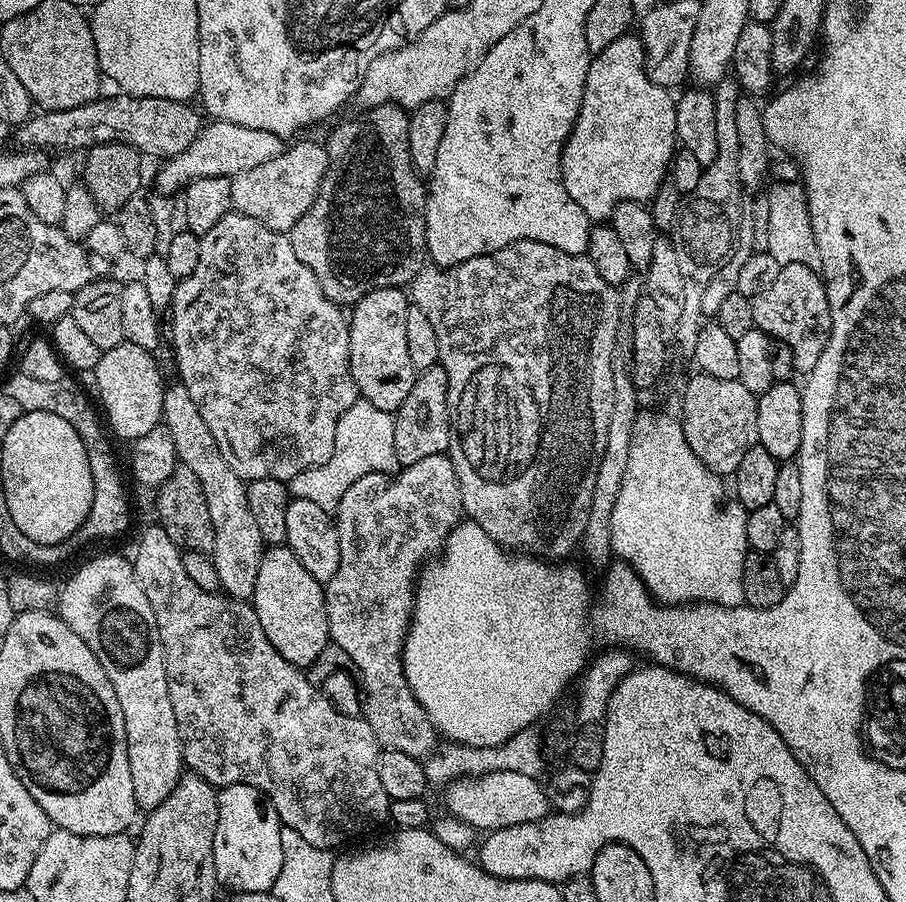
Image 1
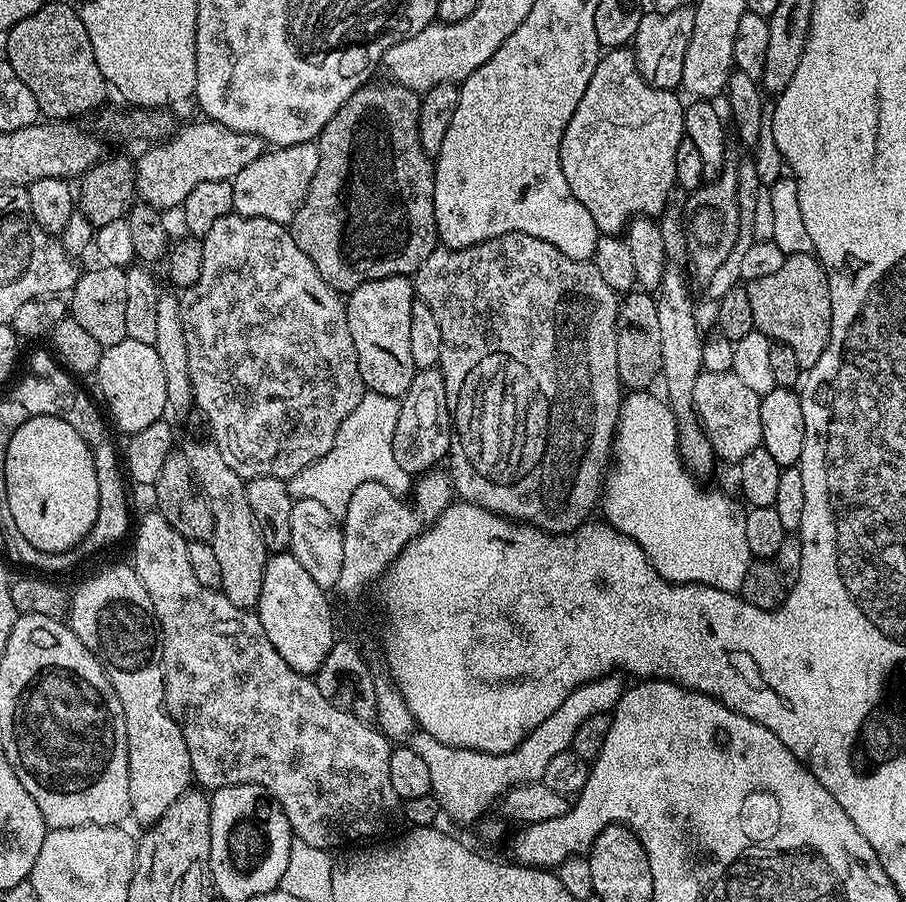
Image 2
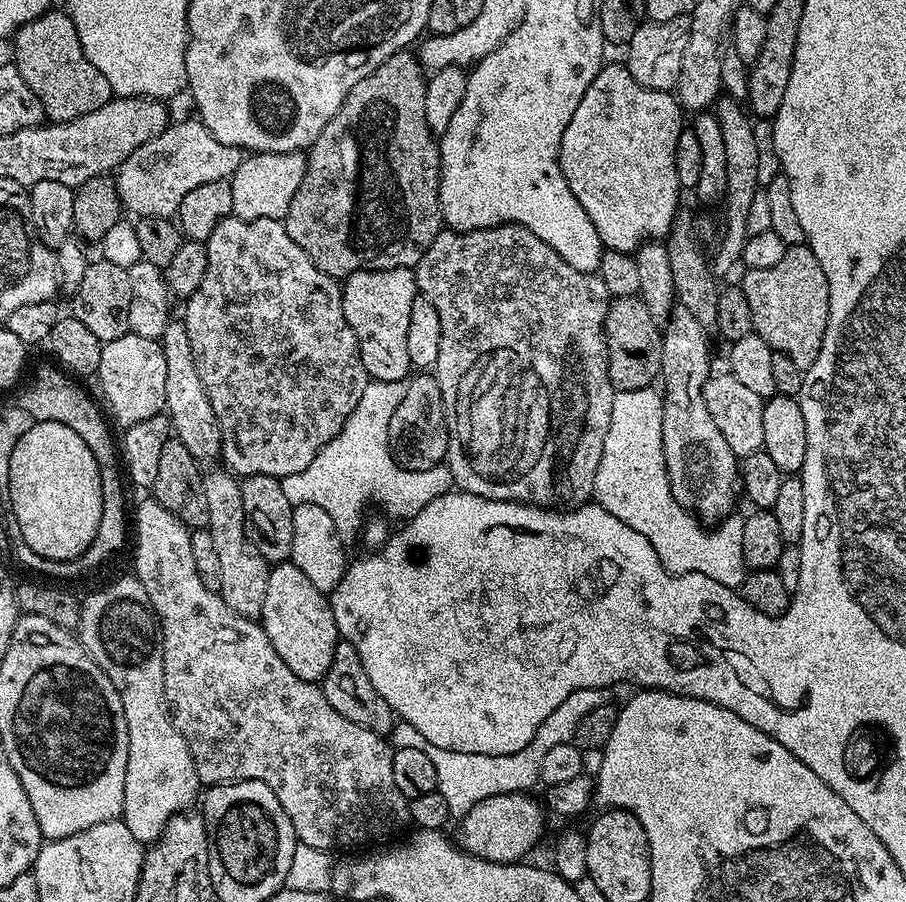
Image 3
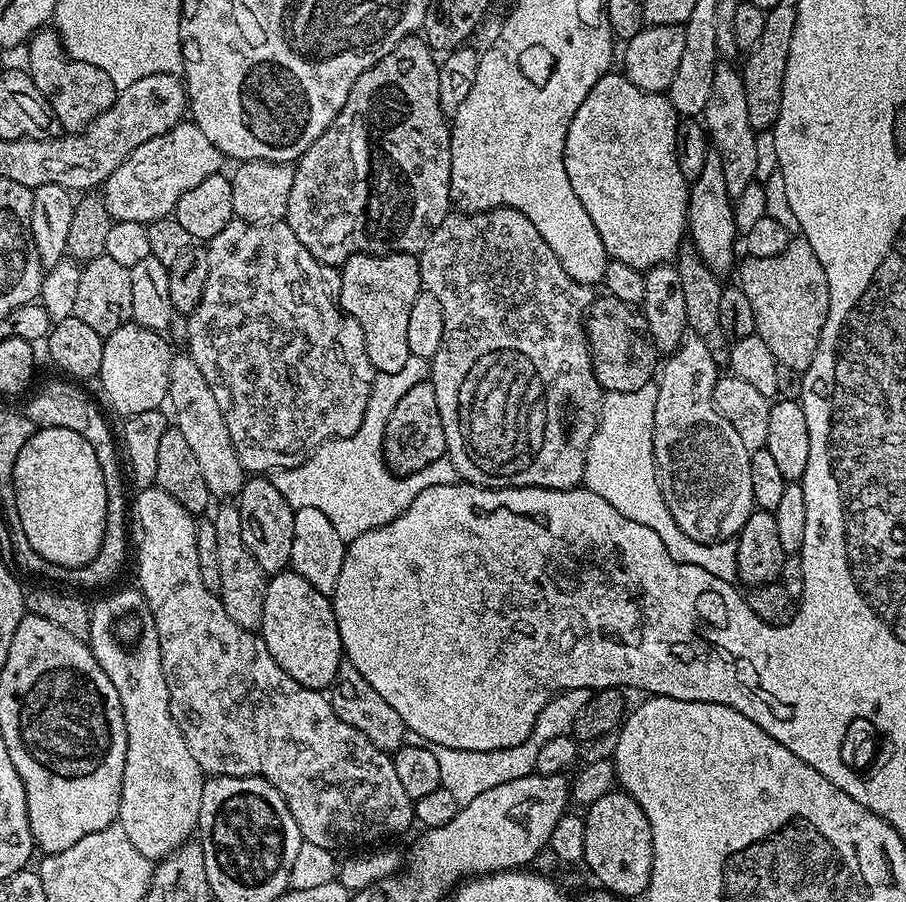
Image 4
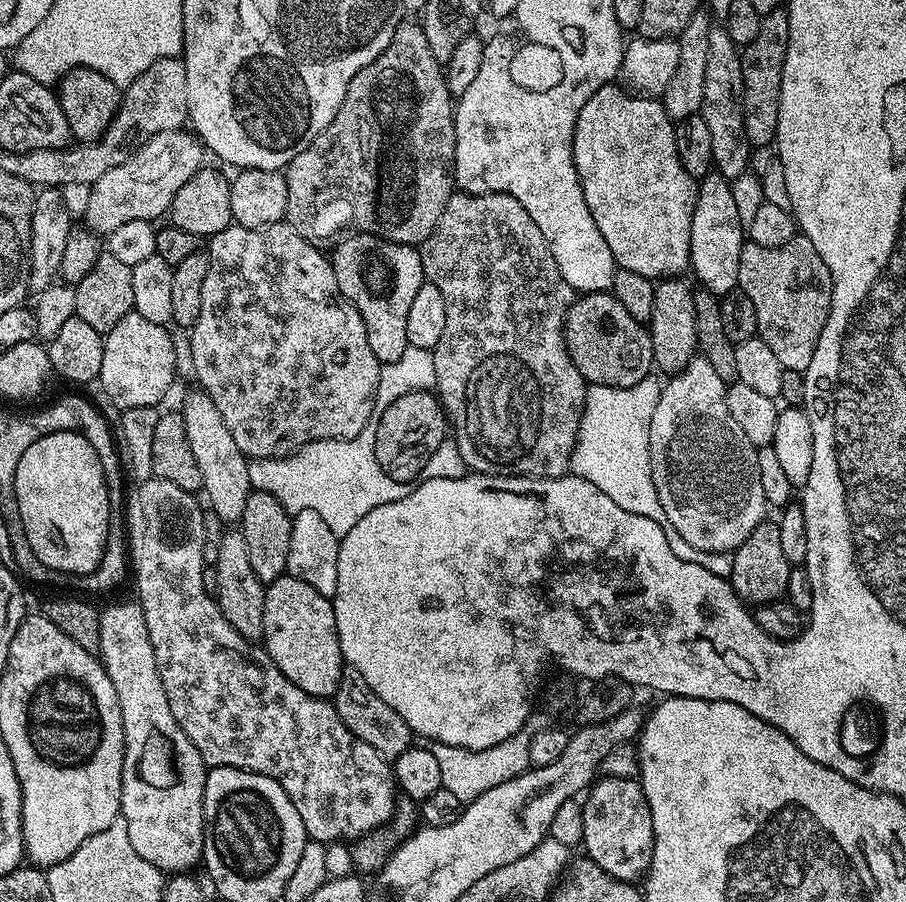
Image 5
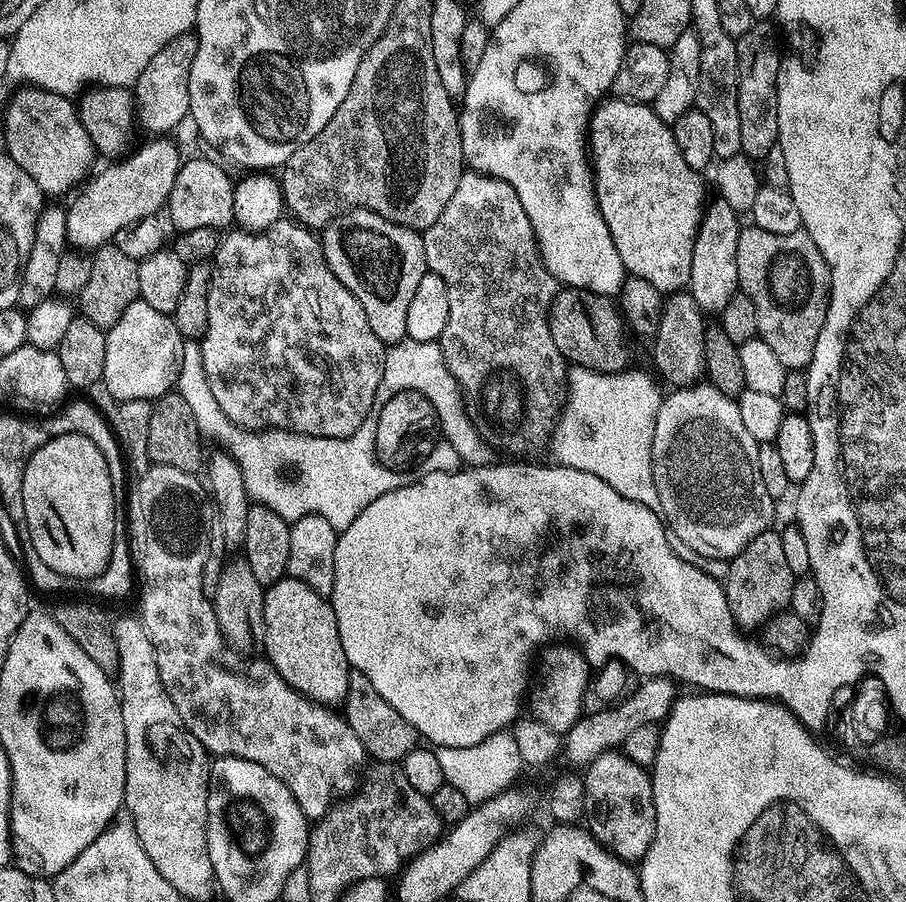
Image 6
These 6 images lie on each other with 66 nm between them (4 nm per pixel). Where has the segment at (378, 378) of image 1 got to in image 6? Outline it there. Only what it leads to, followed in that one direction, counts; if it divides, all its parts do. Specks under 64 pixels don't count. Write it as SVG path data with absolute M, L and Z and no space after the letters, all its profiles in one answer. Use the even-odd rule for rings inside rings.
M354 208L324 225L322 247L330 270L334 270L334 278L358 298L376 337L386 346L405 339L406 313L418 290L418 282L429 272L423 235L415 229L402 228L368 208Z

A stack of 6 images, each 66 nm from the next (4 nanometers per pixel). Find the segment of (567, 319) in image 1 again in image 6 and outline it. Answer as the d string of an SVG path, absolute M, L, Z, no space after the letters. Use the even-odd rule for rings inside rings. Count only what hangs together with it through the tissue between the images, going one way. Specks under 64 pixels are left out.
M468 170L458 182L458 190L454 190L450 202L446 202L446 210L442 210L442 214L438 214L438 222L423 229L422 235L428 270L438 274L438 278L442 278L442 282L446 282L446 294L450 294L450 318L446 318L446 330L442 330L438 343L442 350L444 365L448 367L450 374L456 380L456 386L463 401L463 409L467 412L472 425L476 427L476 435L481 441L485 440L490 447L505 452L508 455L505 457L532 458L524 456L532 456L535 452L540 452L543 448L545 451L549 447L557 421L565 409L570 377L570 365L558 350L558 346L554 346L554 334L551 333L548 321L558 295L558 281L544 265L544 259L540 256L540 244L536 241L534 226L530 224L526 210L522 210L522 202L518 198L514 186L493 176L484 176L481 172Z

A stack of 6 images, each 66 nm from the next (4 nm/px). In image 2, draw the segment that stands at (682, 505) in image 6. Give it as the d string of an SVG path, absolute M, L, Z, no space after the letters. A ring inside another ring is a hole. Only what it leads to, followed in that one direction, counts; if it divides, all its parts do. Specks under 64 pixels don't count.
M669 266L662 274L662 282L656 289L656 305L658 306L658 326L662 329L662 385L668 393L666 399L676 415L676 433L680 447L680 459L685 468L697 477L703 478L712 468L714 453L708 436L696 419L696 409L692 406L694 398L694 382L698 382L703 369L702 348L704 341L700 328L696 325L696 316L692 313L692 296L688 286L680 274L679 267Z

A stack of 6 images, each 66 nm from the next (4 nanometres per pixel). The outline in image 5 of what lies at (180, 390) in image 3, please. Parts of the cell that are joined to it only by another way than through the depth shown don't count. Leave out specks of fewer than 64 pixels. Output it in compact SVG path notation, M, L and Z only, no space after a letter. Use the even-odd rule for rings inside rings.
M203 390L188 392L184 396L182 415L186 422L186 438L190 438L190 450L198 462L198 470L202 470L202 496L207 507L226 526L235 525L242 518L242 510L246 510L246 498L253 492L248 469L249 457L238 450L238 442L226 430L226 422L222 422L222 414L218 414L218 406L208 393Z

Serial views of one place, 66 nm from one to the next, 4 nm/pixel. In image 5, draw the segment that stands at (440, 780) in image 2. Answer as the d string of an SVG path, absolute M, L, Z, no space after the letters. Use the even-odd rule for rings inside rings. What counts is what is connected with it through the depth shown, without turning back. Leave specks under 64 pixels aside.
M527 731L519 732L517 736L506 738L506 742L498 742L498 746L490 746L486 750L466 750L446 746L437 740L431 741L430 747L438 762L438 770L442 774L440 786L450 790L464 805L468 804L478 794L486 794L493 786L499 786L502 782L510 782L510 778L518 778L518 774L527 772L528 747L532 741Z

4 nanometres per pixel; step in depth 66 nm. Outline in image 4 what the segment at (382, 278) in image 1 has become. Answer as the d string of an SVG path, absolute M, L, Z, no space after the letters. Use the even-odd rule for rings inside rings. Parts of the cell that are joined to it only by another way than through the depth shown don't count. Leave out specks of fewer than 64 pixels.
M423 35L404 37L386 58L358 74L334 122L295 161L294 187L290 190L284 220L318 263L342 266L359 252L375 256L390 252L419 254L426 242L430 242L434 230L449 216L452 129L438 102L439 69L437 57Z

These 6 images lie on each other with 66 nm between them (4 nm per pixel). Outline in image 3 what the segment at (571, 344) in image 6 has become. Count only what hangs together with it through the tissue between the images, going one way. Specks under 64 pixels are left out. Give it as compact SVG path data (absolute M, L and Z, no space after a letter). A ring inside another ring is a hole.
M639 295L617 296L609 303L604 323L604 337L608 343L608 377L613 388L625 392L646 388L657 383L660 376L664 337L661 325L652 317L650 310L646 310L646 302L642 302Z

